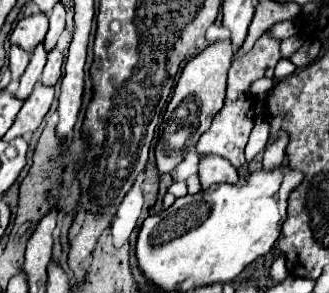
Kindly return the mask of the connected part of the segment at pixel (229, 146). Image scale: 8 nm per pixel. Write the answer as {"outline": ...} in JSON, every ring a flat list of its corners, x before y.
{"outline":[[263,34,247,54,243,54,241,58,235,58,233,60,233,66,229,70,229,88,227,88,225,106,213,118,211,128,199,138,199,142,197,142,197,154,209,152,209,154,225,156,235,168,241,168,245,164,245,146,247,146,249,134,251,134,253,124,255,124,255,120,253,120,253,114,255,114,255,98,249,92,249,88,251,88,251,84,255,80,259,80,259,78,265,76,265,70,269,66,275,66,281,60,279,44,281,44,281,40]]}

